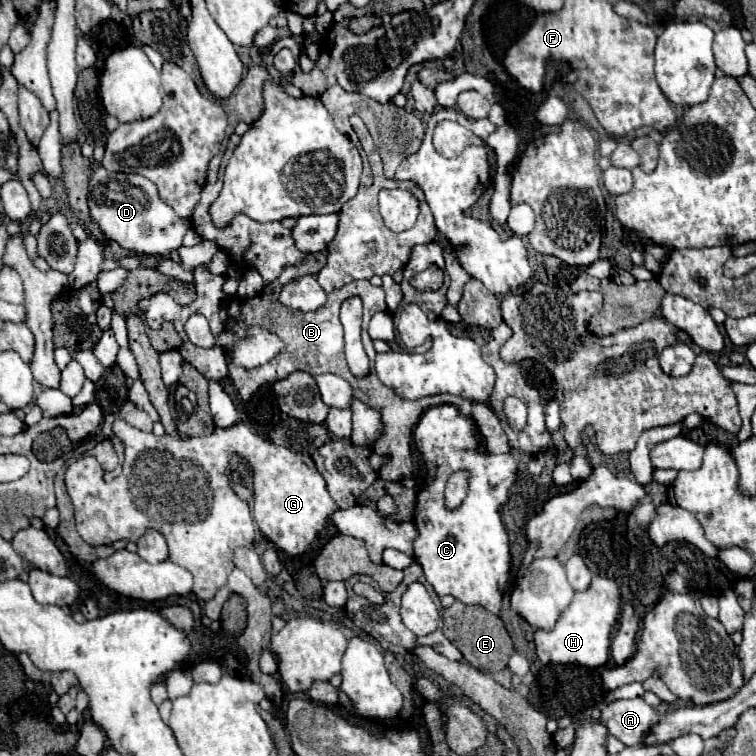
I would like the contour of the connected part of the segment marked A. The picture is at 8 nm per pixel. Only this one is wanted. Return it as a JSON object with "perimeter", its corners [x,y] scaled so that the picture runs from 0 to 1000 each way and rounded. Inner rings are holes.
{"perimeter":[[[836,923],[807,929],[796,939],[796,952],[804,968],[828,987],[860,987],[854,974],[878,952],[878,944],[878,939],[854,931],[852,923]]]}

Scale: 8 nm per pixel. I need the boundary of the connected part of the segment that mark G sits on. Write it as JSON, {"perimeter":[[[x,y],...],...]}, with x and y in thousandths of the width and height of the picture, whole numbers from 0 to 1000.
{"perimeter":[[[161,556],[151,558],[151,571],[167,587],[167,608],[161,627],[148,638],[138,638],[138,623],[122,603],[108,603],[98,608],[87,622],[87,646],[101,675],[101,698],[103,706],[122,722],[151,720],[153,714],[180,717],[196,698],[217,706],[225,741],[243,749],[257,762],[257,778],[262,794],[275,796],[283,791],[286,780],[294,778],[312,751],[307,743],[310,728],[317,722],[331,722],[336,717],[336,690],[331,683],[328,664],[315,659],[306,644],[302,626],[304,601],[325,603],[336,619],[336,688],[348,709],[360,714],[381,735],[402,733],[415,717],[418,706],[429,698],[437,677],[444,677],[447,669],[431,648],[431,638],[418,622],[407,601],[386,598],[378,590],[368,590],[357,582],[341,577],[327,561],[310,561],[307,566],[288,566],[278,577],[267,579],[235,579],[235,577],[206,577],[201,571],[188,571],[169,563]]]}

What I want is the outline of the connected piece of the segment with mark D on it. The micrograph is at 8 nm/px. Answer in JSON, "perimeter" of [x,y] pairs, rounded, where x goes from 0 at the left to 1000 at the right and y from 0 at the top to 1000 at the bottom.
{"perimeter":[[[130,220],[119,233],[116,272],[122,288],[130,294],[143,317],[183,336],[220,339],[241,325],[241,315],[251,302],[251,291],[238,291],[238,286],[233,286],[233,280],[212,265],[206,243],[196,235],[185,230],[143,228],[138,220]]]}

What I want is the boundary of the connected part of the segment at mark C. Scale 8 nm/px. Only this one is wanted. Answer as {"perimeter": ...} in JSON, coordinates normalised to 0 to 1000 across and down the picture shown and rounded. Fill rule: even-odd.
{"perimeter":[[[603,537],[569,540],[548,569],[548,585],[563,611],[561,640],[550,656],[553,672],[545,688],[553,698],[553,712],[548,714],[548,741],[558,749],[566,772],[579,788],[595,786],[611,799],[632,799],[659,812],[667,778],[675,767],[675,714],[672,709],[653,709],[653,704],[659,698],[667,698],[661,685],[661,669],[672,661],[672,648],[680,640],[683,611],[675,601],[643,601],[643,595],[638,593],[638,577],[632,577],[630,571],[630,561],[624,561],[624,556],[619,556],[619,550],[614,550]],[[608,622],[619,624],[619,653],[611,669],[593,675],[587,667],[587,646],[593,632]]]}

